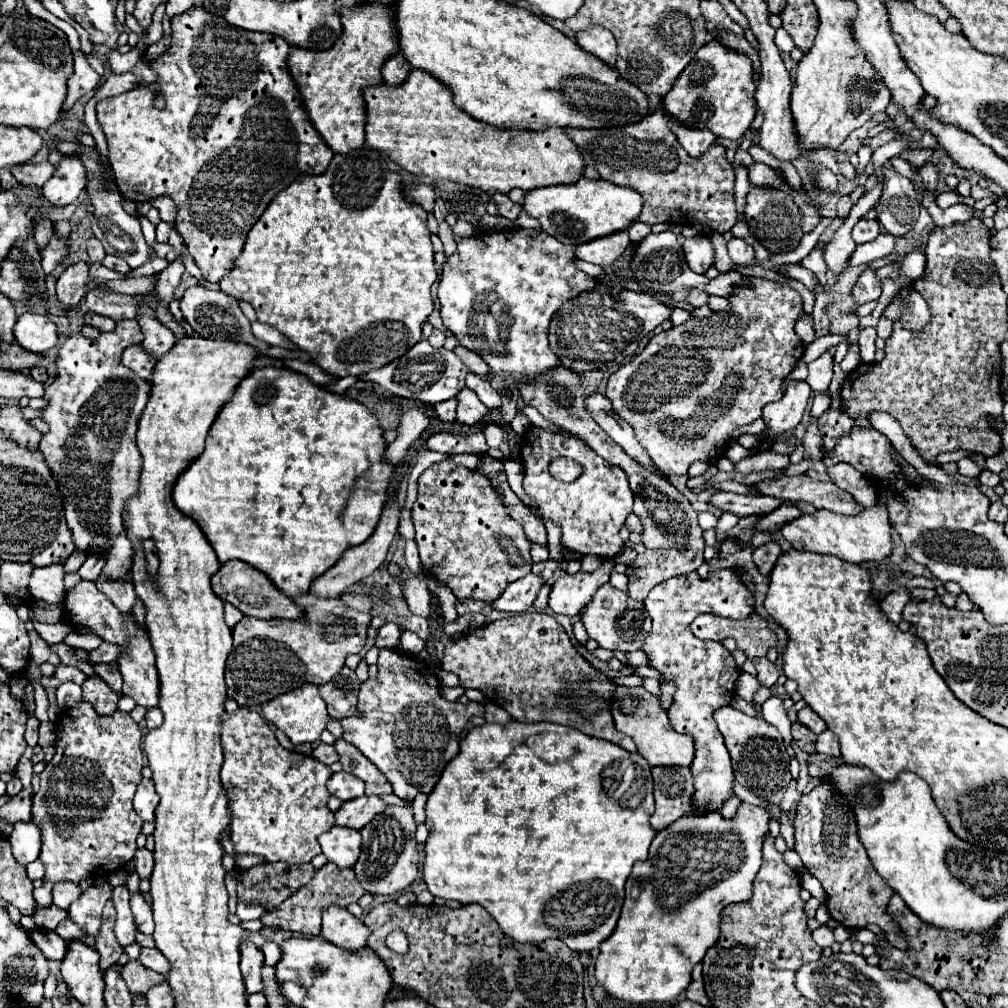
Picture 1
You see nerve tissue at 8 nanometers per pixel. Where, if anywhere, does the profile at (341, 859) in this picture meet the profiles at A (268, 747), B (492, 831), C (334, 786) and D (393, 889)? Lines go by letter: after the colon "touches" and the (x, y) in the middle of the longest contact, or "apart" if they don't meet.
A: touches (320, 835)
B: apart
C: apart
D: touches (360, 849)

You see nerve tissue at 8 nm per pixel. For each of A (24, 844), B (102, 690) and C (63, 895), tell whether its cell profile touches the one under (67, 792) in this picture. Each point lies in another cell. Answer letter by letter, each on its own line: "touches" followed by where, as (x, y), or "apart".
A: touches (40, 836)
B: touches (95, 708)
C: touches (59, 882)

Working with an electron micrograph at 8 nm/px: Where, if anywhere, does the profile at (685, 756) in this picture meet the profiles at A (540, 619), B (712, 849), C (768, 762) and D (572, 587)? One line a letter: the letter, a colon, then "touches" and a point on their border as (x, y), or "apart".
A: touches (614, 723)
B: apart
C: apart
D: apart

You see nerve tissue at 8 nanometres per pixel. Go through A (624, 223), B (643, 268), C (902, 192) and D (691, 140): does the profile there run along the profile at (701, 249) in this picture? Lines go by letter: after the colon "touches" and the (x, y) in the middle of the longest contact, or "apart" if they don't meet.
A: apart
B: touches (687, 262)
C: apart
D: apart

